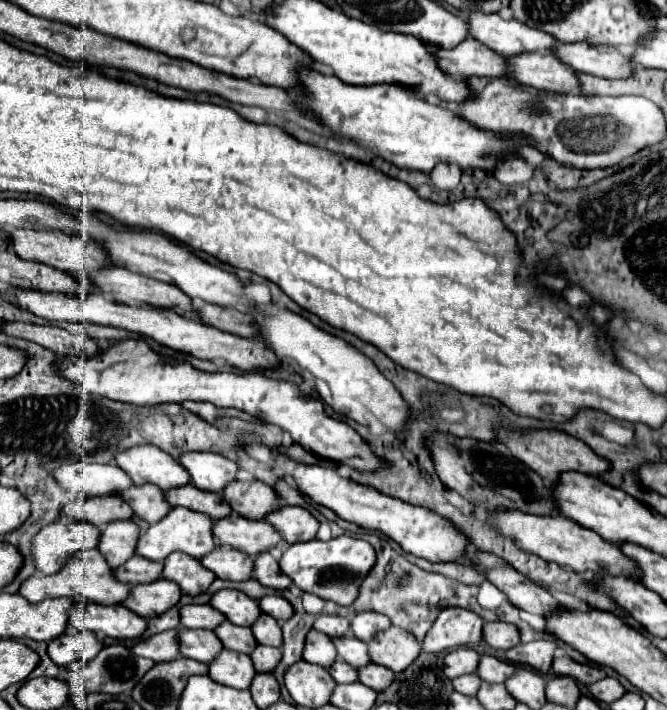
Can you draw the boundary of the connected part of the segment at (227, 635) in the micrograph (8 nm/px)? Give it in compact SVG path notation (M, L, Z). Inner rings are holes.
M224 620L218 628L214 628L214 634L224 644L224 648L234 650L234 652L242 652L242 654L250 654L254 650L254 646L258 644L254 640L250 628L230 624L228 620Z

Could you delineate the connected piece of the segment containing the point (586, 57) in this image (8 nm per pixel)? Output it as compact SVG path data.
M586 42L562 44L552 48L552 54L562 60L568 68L584 74L594 74L602 78L626 78L632 74L634 66L620 54L614 46L592 46Z

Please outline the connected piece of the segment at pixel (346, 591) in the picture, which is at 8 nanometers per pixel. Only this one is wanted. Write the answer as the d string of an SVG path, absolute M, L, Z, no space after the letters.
M338 536L328 542L310 540L288 546L284 556L280 558L280 570L286 576L290 576L300 590L348 606L354 602L358 586L362 578L368 574L368 570L374 566L374 562L376 562L374 548L366 540L352 536Z

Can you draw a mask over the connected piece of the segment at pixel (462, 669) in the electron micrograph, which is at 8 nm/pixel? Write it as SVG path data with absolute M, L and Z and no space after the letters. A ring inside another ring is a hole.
M456 648L452 652L446 654L444 658L444 672L446 676L452 680L452 678L458 678L458 676L464 676L464 674L472 674L478 666L478 660L480 660L480 654L472 648Z

